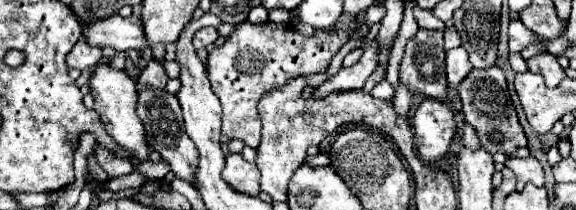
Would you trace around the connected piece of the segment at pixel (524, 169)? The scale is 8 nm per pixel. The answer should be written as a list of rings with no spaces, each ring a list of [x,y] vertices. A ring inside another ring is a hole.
[[[527,156],[527,158],[511,158],[505,162],[507,168],[513,170],[515,178],[517,178],[517,190],[523,190],[527,182],[535,184],[535,186],[543,186],[545,178],[543,178],[543,168],[539,164],[537,158]]]

